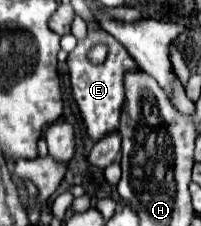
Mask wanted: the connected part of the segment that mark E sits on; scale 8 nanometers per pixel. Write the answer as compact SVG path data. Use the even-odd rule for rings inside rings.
M88 22L86 38L78 40L76 48L68 54L68 74L70 74L72 96L74 96L76 106L80 110L80 116L82 116L82 122L84 122L84 128L86 128L86 136L92 142L98 142L104 136L118 132L118 122L120 122L124 94L126 94L124 76L126 76L126 72L136 72L136 70L140 70L140 68L134 62L134 58L128 56L128 50L116 38L112 38L108 32L94 26L94 22ZM96 42L104 42L110 50L110 58L106 58L106 62L100 64L100 66L92 66L86 60L86 52Z

